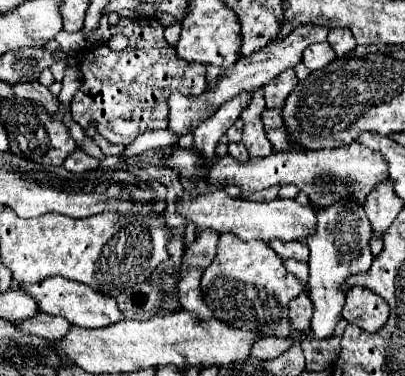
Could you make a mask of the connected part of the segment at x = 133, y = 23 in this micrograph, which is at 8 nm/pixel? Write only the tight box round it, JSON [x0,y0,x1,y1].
[72,19,206,145]

